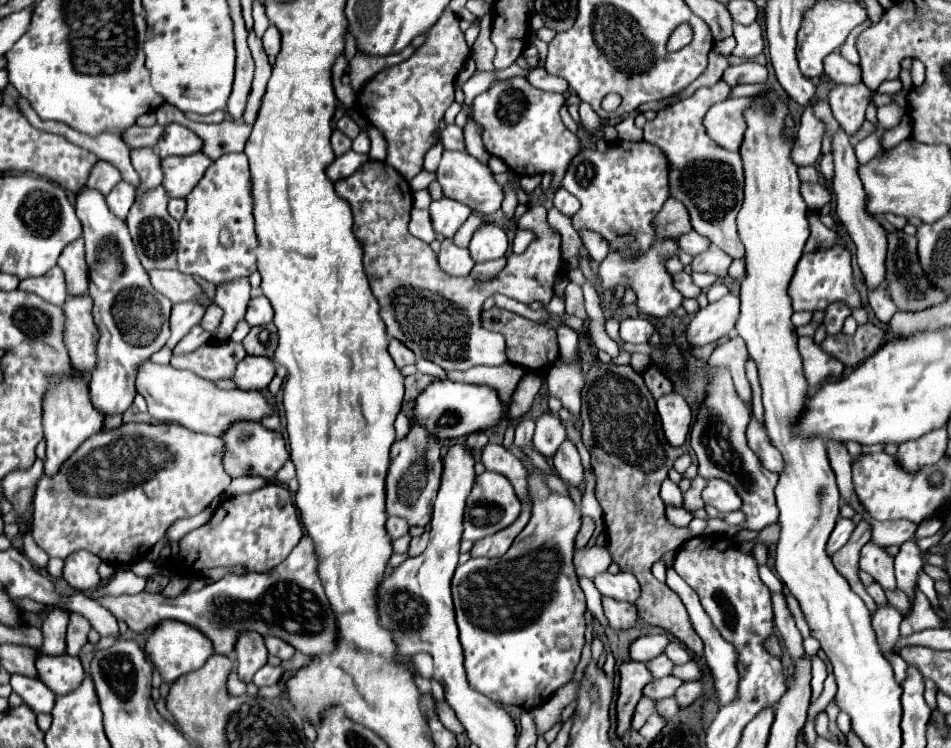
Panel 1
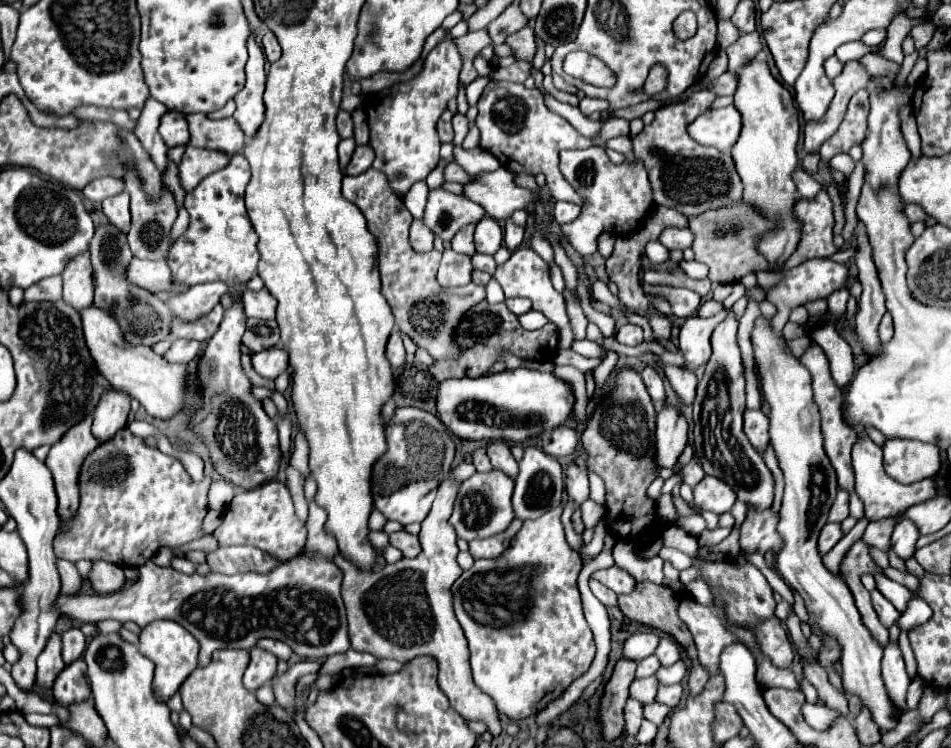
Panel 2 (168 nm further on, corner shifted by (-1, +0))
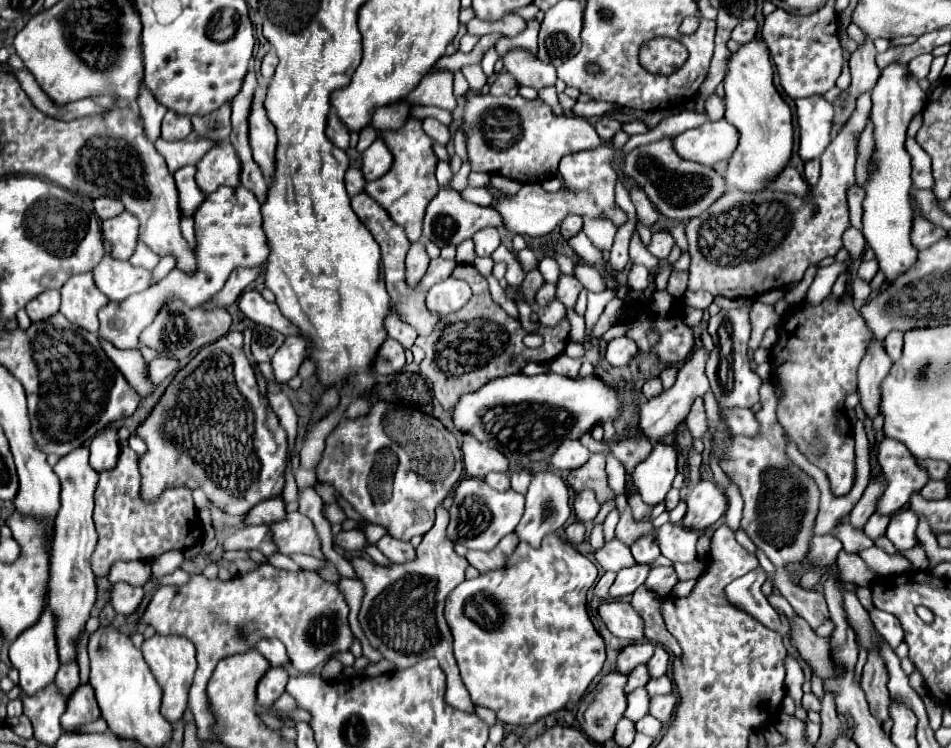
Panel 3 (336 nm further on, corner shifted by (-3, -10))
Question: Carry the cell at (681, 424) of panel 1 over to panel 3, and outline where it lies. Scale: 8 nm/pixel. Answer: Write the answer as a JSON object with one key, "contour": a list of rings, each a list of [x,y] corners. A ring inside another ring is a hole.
{"contour":[[[660,442],[654,446],[650,456],[634,468],[634,482],[642,500],[650,506],[662,502],[672,488],[672,480],[678,474],[676,468],[678,450],[672,444]]]}

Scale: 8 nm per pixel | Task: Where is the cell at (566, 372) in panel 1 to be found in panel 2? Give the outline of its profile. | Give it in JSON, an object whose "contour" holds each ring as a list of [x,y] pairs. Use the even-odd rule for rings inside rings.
{"contour":[[[564,288],[564,300],[566,300],[566,308],[568,308],[568,316],[570,316],[570,322],[572,322],[572,328],[574,328],[574,334],[576,334],[576,340],[578,338],[586,338],[586,316],[580,308],[580,302],[576,300],[574,292],[570,288]]]}

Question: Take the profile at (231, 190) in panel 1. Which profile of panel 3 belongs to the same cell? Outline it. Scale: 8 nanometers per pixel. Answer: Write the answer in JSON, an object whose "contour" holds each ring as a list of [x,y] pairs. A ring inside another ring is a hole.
{"contour":[[[220,186],[220,190],[206,196],[202,206],[194,212],[194,228],[196,228],[196,268],[194,272],[184,272],[174,268],[164,280],[156,286],[126,298],[124,302],[108,302],[100,312],[100,330],[98,336],[112,342],[116,348],[136,348],[140,332],[152,324],[154,316],[162,310],[164,304],[180,300],[186,306],[200,306],[210,300],[216,292],[222,290],[224,282],[232,274],[232,270],[244,268],[260,268],[268,258],[268,244],[262,230],[260,218],[260,202],[250,190],[244,186]]]}

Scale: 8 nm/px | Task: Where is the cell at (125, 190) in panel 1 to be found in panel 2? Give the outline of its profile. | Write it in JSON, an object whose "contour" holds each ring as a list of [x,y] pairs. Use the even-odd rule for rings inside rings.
{"contour":[[[126,190],[118,196],[106,198],[102,202],[102,212],[110,220],[110,224],[116,226],[120,232],[126,234],[130,230],[130,196]]]}

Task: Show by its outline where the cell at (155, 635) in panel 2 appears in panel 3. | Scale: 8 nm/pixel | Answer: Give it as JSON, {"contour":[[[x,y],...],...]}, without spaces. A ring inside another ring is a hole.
{"contour":[[[154,634],[152,638],[144,640],[142,654],[144,654],[144,660],[148,662],[154,678],[158,680],[158,684],[164,692],[160,714],[164,714],[164,718],[168,718],[168,722],[180,720],[184,710],[186,710],[188,690],[190,690],[190,684],[192,684],[192,678],[196,672],[196,648],[192,646],[192,642],[188,642],[188,638]]]}

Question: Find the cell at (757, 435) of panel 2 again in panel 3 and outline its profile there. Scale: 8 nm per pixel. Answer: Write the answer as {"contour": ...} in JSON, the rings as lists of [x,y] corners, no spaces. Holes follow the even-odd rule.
{"contour":[[[734,410],[732,414],[728,414],[726,420],[734,434],[756,438],[756,434],[760,432],[760,424],[756,422],[756,416],[752,410]]]}

